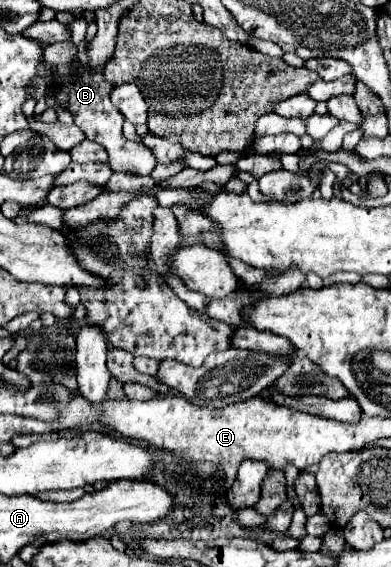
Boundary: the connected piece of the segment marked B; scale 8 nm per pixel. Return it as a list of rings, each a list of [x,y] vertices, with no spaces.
[[[75,67],[69,75],[59,79],[59,103],[63,109],[73,113],[75,125],[87,135],[89,141],[95,141],[103,145],[109,153],[109,167],[113,171],[133,171],[139,175],[151,175],[151,171],[157,167],[157,157],[153,151],[137,141],[127,141],[122,131],[124,117],[115,109],[115,105],[109,99],[109,91],[113,89],[111,83],[105,81],[103,73],[91,73],[83,67]]]

